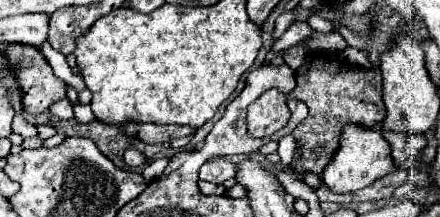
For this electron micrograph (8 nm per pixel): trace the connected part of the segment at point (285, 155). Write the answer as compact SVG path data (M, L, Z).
M292 134L284 136L280 142L278 142L278 156L280 156L280 162L284 168L288 168L292 164L292 142L296 142L292 138Z

